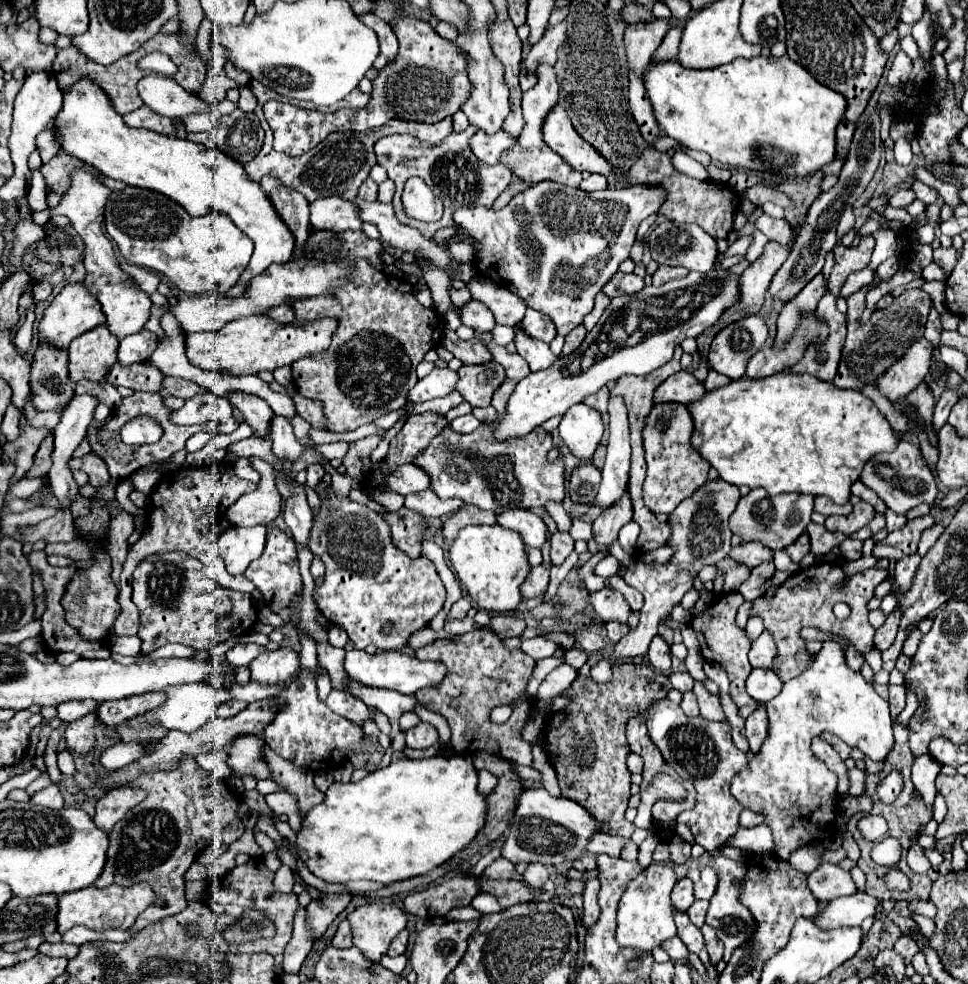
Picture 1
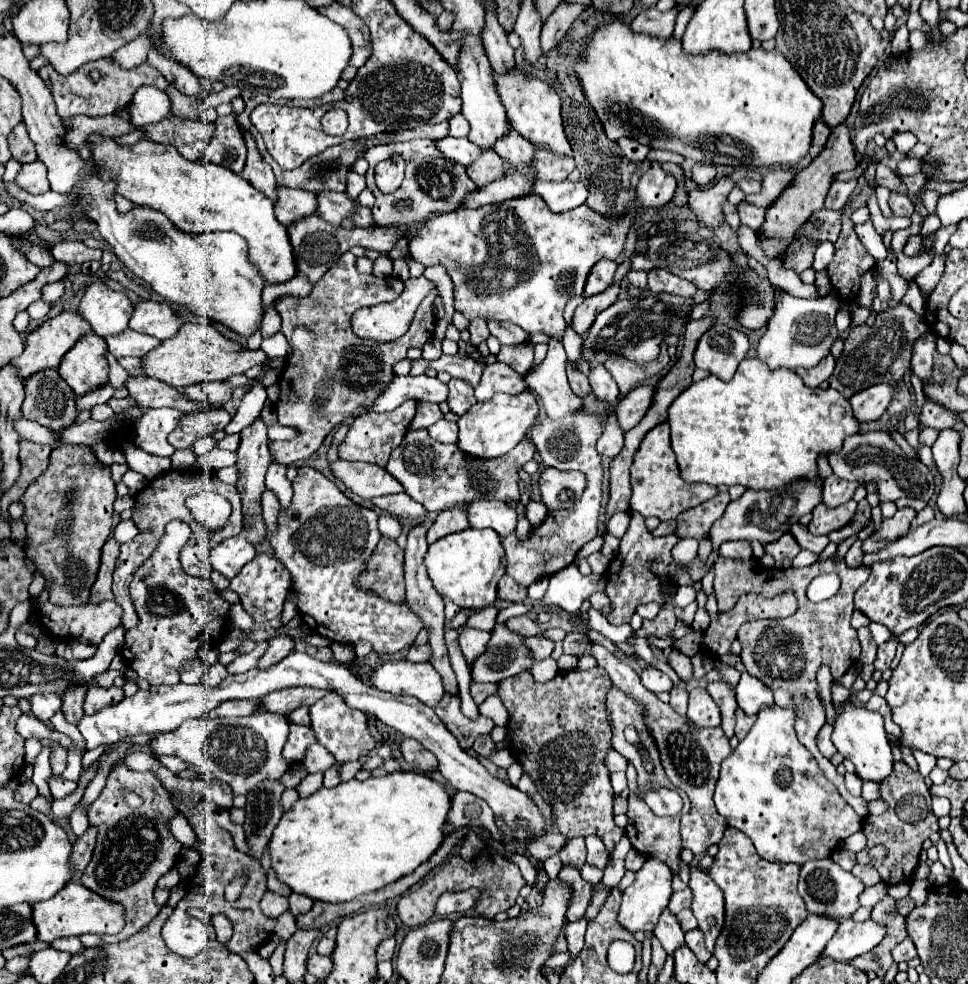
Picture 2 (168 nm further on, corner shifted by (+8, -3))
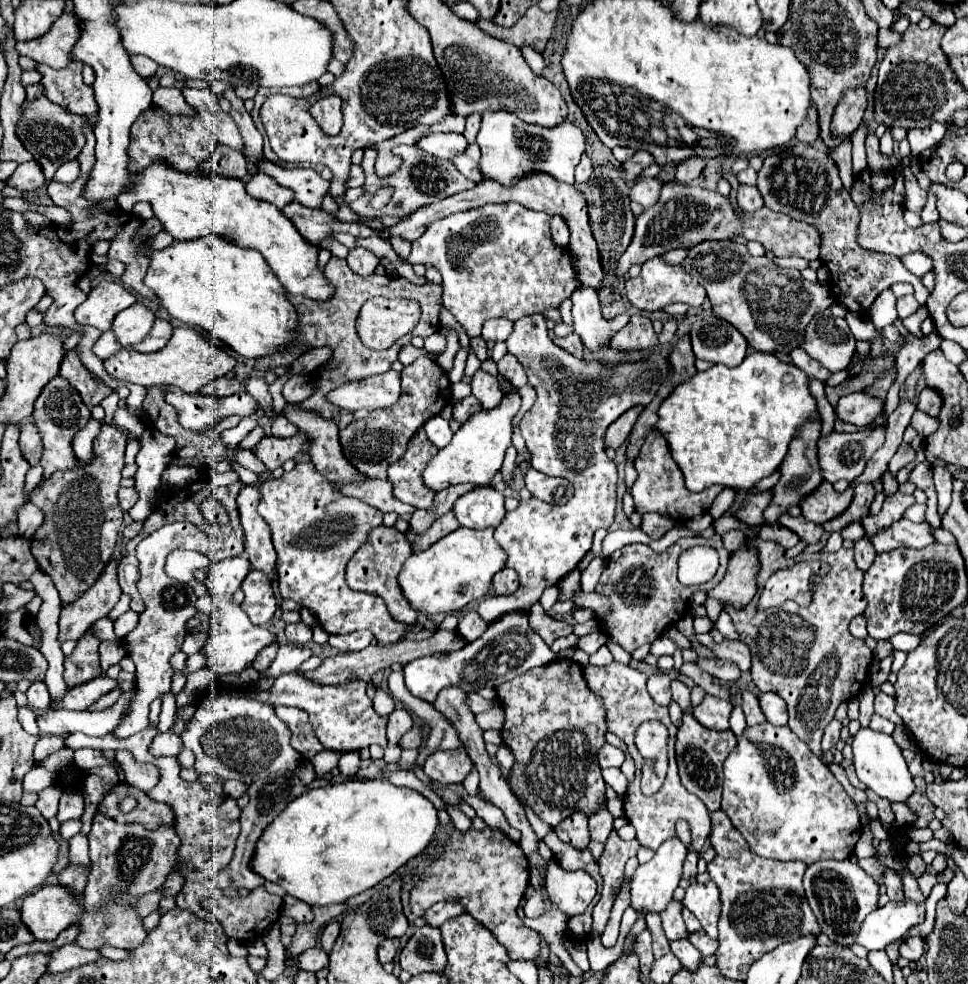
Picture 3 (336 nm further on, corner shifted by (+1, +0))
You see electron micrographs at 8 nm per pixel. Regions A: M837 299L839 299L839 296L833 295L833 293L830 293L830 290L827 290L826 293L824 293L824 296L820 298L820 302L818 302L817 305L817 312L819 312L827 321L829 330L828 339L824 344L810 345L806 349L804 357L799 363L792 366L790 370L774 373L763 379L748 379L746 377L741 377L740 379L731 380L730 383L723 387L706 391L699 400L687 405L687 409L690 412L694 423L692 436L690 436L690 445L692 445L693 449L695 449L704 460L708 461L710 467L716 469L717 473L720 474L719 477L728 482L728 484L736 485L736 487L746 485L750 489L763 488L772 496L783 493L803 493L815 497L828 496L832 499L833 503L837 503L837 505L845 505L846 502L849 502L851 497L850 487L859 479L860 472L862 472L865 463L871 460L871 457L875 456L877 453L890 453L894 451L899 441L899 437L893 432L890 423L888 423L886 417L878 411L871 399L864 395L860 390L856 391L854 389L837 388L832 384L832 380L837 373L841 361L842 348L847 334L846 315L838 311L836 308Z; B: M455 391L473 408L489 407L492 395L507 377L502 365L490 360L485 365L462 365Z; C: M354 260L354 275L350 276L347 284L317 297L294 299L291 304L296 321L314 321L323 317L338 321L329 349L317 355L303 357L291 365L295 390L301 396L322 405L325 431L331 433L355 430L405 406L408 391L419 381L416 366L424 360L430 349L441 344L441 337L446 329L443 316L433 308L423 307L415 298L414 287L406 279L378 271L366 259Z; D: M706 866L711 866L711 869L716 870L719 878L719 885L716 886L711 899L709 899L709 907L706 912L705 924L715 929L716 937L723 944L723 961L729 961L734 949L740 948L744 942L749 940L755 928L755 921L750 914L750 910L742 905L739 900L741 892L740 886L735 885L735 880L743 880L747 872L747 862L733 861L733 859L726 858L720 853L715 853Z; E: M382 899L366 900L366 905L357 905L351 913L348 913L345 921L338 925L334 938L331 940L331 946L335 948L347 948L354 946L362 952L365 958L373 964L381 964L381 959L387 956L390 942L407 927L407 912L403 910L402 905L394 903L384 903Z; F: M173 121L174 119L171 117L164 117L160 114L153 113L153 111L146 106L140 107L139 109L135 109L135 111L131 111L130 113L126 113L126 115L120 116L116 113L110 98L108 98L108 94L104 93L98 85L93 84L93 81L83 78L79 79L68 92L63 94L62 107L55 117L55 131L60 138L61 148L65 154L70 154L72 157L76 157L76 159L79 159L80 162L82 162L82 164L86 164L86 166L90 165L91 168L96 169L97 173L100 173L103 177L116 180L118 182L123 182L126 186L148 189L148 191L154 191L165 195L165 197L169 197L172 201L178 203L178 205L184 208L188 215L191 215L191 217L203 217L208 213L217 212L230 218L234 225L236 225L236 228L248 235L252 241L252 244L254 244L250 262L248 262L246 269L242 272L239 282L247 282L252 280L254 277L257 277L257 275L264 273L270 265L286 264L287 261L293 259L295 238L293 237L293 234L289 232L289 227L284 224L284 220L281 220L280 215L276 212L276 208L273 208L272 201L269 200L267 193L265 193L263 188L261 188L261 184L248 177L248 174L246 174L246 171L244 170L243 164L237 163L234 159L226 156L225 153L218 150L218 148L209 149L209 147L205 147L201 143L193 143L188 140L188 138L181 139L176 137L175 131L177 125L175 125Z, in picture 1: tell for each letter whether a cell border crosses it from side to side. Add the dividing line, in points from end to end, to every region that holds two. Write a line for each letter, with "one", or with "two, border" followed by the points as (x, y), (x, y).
A: two, border (789, 370), (795, 373), (805, 372), (831, 382)
B: one
C: one
D: one
E: two, border (346, 920), (349, 922), (351, 943), (353, 945)
F: two, border (121, 116), (123, 122), (129, 127), (147, 128), (161, 134), (174, 135)

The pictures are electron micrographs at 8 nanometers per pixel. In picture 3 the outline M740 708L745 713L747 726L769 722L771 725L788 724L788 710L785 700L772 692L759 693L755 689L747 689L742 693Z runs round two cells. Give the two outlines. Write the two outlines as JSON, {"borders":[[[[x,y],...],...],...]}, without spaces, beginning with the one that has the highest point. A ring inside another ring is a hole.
{"borders":[[[[752,688],[743,691],[742,694],[740,708],[743,709],[743,713],[745,713],[747,726],[758,725],[766,722],[766,717],[764,716],[759,704],[759,692]]],[[[772,692],[758,694],[759,704],[766,717],[766,722],[775,726],[788,724],[788,710],[785,700]]]]}

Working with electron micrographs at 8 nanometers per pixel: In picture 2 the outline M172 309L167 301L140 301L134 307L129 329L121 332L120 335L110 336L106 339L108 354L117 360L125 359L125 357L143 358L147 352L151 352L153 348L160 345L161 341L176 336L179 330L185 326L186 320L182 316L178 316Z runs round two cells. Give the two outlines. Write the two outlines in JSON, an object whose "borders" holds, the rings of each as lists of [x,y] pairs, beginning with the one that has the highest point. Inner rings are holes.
{"borders":[[[[140,301],[134,307],[129,329],[154,336],[160,341],[173,338],[183,329],[186,320],[172,309],[167,301]]],[[[127,329],[120,335],[108,337],[106,343],[108,354],[112,355],[113,359],[119,360],[125,357],[143,358],[147,352],[160,345],[161,341],[154,336]]]]}

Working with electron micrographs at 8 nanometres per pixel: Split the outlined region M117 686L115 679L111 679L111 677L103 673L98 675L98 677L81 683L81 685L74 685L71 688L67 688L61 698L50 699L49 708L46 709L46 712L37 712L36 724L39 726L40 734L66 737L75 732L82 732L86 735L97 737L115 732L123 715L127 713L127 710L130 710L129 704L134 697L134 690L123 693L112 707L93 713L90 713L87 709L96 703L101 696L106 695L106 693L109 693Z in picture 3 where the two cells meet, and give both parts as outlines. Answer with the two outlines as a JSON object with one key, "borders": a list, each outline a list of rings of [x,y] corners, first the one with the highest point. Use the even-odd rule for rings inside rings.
{"borders":[[[[103,673],[98,675],[98,677],[81,683],[81,685],[74,685],[71,688],[67,688],[61,698],[50,699],[49,708],[51,710],[86,711],[101,696],[106,695],[106,693],[109,693],[117,686],[115,679],[111,679],[111,677]]],[[[134,690],[125,692],[115,705],[90,713],[89,711],[51,710],[37,712],[36,724],[40,734],[46,736],[69,736],[75,732],[82,732],[94,737],[115,732],[123,715],[130,710],[129,704],[134,697]]]]}

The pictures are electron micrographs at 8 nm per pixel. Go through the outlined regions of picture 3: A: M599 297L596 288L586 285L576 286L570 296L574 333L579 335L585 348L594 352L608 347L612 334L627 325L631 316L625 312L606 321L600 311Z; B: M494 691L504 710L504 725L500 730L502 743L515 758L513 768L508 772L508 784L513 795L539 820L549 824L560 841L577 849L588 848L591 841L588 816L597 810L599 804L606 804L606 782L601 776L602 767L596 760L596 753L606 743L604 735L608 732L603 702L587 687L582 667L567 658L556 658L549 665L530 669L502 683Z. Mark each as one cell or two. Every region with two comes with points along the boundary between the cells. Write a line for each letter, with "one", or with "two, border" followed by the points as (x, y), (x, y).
A: one
B: two, border (587, 816), (581, 811), (573, 812), (553, 828)

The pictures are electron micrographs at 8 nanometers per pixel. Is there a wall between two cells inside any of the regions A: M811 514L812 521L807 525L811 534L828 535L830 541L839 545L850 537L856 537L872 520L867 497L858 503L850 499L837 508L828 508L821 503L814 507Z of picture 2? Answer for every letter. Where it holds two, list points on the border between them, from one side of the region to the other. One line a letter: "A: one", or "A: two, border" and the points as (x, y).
A: two, border (857, 503), (853, 518), (846, 525), (826, 534)

